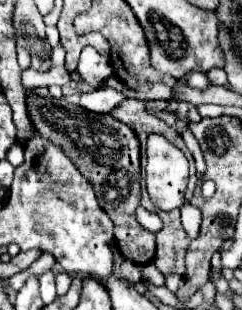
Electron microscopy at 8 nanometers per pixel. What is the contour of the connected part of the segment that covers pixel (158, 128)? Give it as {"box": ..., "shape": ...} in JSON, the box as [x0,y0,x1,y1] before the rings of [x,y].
{"box":[111,100,187,152],"shape":[[[127,100],[123,106],[119,106],[115,112],[111,112],[111,116],[121,120],[123,124],[131,126],[137,132],[139,142],[143,142],[143,144],[145,144],[149,134],[161,134],[171,144],[175,144],[177,148],[187,152],[187,148],[185,148],[185,144],[181,140],[181,134],[177,130],[173,130],[171,126],[167,126],[163,120],[159,120],[155,114],[151,114],[151,110],[143,102]]]}

